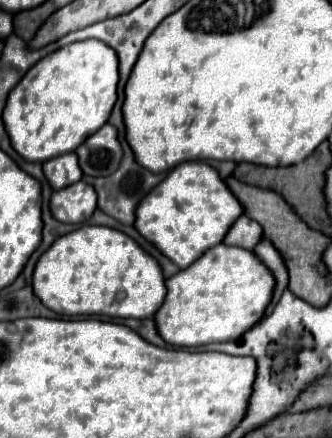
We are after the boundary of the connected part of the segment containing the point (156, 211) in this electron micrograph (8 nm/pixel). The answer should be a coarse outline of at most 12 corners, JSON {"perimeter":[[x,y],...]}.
{"perimeter":[[188,161],[144,197],[138,233],[180,269],[220,245],[240,201]]}

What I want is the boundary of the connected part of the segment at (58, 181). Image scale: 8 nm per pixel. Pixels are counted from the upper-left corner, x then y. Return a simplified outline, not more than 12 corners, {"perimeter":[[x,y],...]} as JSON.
{"perimeter":[[76,153],[42,165],[52,189],[80,181]]}

